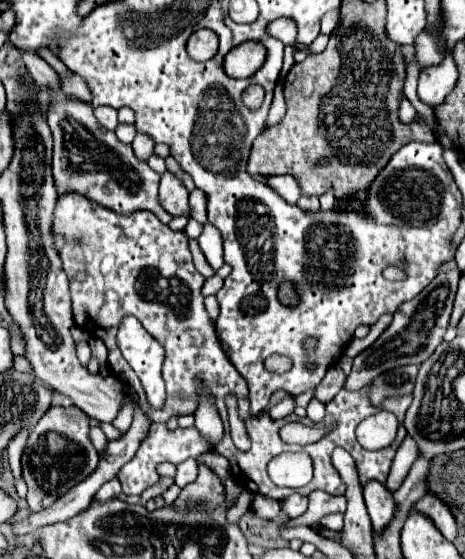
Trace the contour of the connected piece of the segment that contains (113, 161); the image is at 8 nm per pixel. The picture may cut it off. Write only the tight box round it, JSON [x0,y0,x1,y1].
[22,53,172,223]

